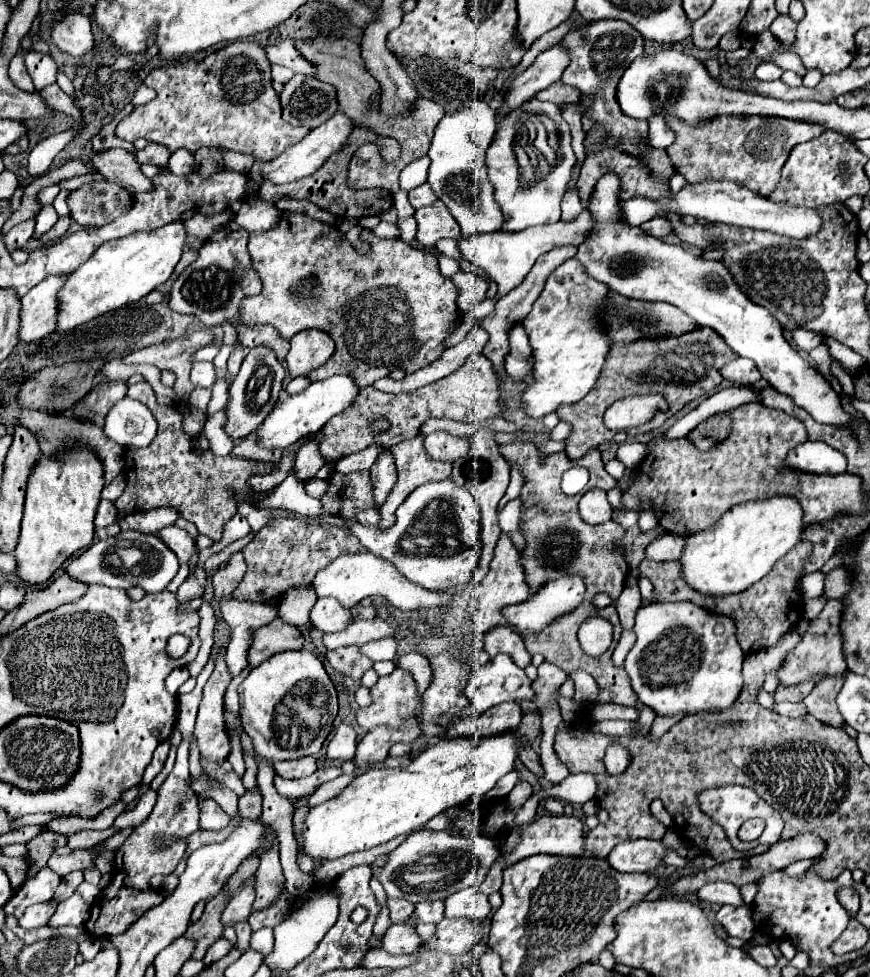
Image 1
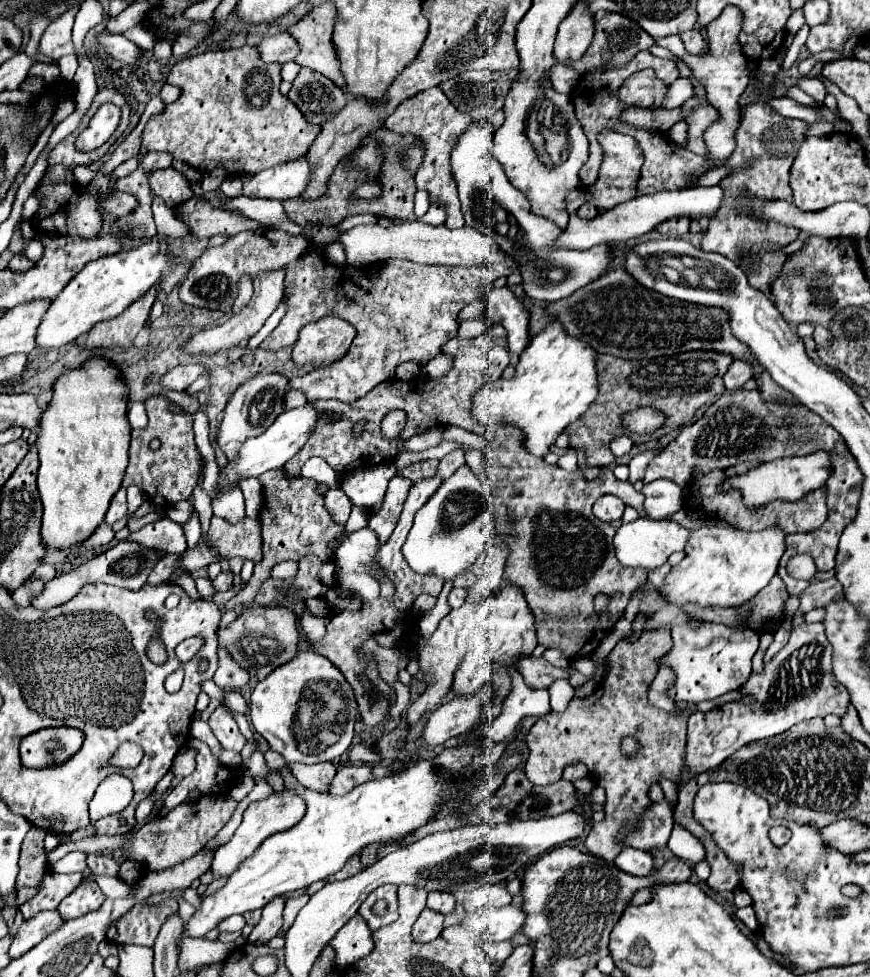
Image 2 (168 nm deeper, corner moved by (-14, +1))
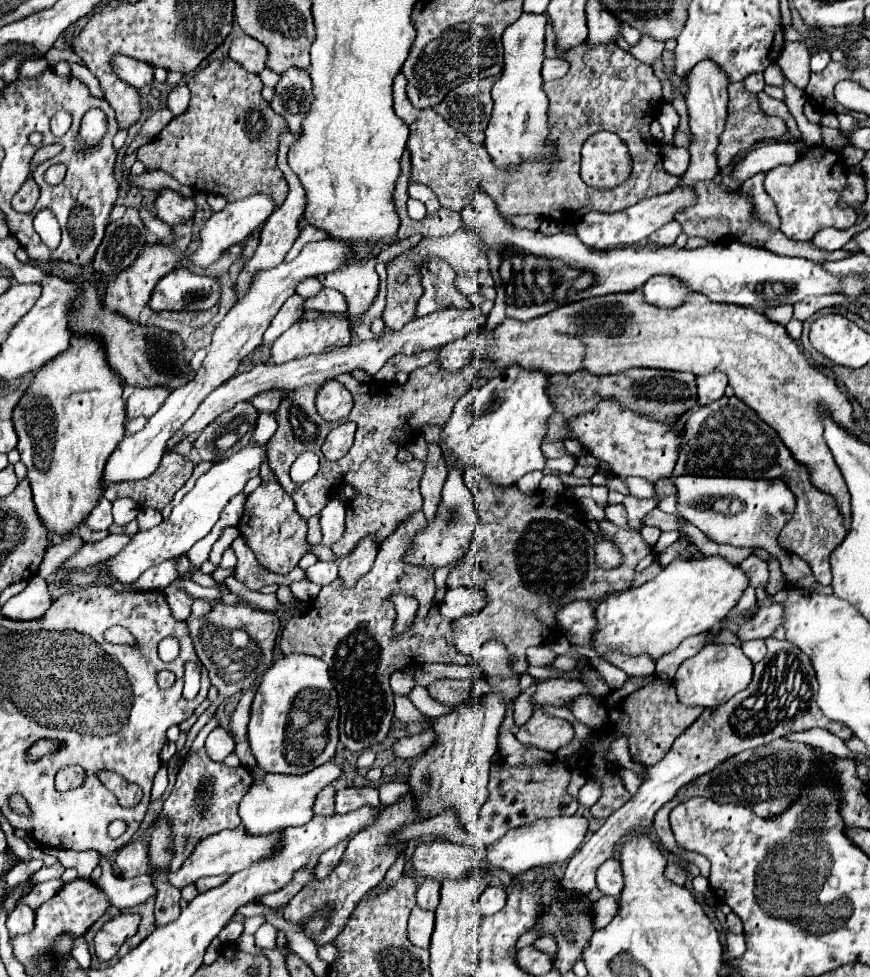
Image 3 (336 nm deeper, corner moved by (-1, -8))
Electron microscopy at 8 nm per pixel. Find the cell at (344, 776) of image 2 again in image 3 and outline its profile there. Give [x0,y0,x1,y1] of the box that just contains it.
[334,788,380,814]

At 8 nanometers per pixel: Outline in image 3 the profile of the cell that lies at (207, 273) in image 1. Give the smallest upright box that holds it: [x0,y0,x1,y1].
[148,268,220,310]

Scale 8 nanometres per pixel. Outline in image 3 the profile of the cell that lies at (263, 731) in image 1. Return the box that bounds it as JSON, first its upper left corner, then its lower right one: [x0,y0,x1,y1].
[248,654,340,774]

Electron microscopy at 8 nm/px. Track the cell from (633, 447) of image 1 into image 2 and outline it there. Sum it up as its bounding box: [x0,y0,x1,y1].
[629,451,657,485]

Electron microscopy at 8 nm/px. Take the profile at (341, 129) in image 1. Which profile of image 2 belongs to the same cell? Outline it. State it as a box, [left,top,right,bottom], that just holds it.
[243,159,309,201]

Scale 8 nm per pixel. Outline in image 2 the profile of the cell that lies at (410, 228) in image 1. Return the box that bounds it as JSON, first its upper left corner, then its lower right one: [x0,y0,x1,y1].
[419,203,445,225]

